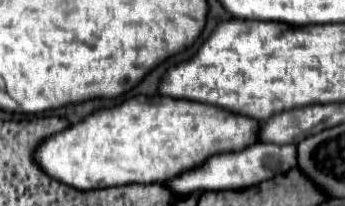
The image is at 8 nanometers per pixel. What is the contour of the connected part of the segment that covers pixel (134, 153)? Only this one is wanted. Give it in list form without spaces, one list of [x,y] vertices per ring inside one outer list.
[[[140,94],[140,98],[128,98],[112,108],[100,108],[78,124],[64,128],[60,134],[44,138],[44,142],[38,142],[36,150],[32,152],[32,160],[44,174],[76,190],[94,190],[136,182],[162,184],[170,174],[178,174],[178,170],[190,170],[190,166],[198,166],[198,162],[202,162],[202,158],[210,158],[210,154],[222,154],[222,150],[240,150],[242,146],[254,144],[250,134],[254,134],[256,124],[258,122],[252,118],[234,118],[234,114],[222,114],[222,110],[214,110],[214,106],[198,106],[198,102],[178,102],[174,98]]]

